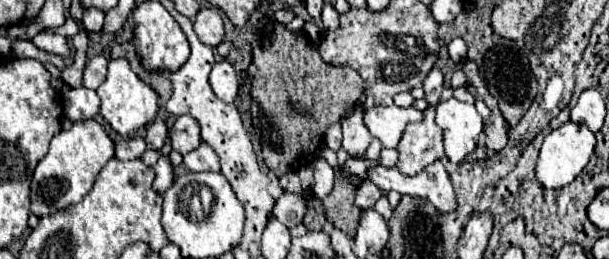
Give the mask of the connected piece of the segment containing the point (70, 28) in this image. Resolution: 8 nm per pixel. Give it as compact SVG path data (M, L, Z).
M69 17L66 19L66 22L64 23L63 26L55 29L46 29L45 31L51 32L51 33L56 32L67 38L73 37L77 33L79 33L79 24L75 19Z

